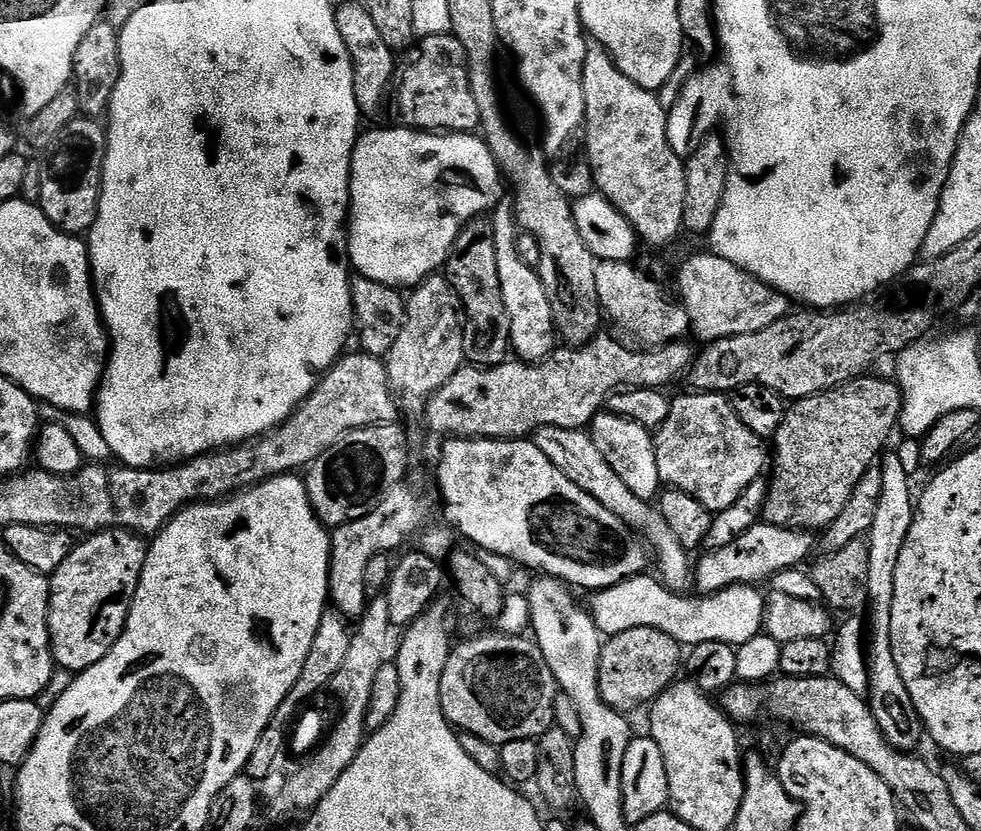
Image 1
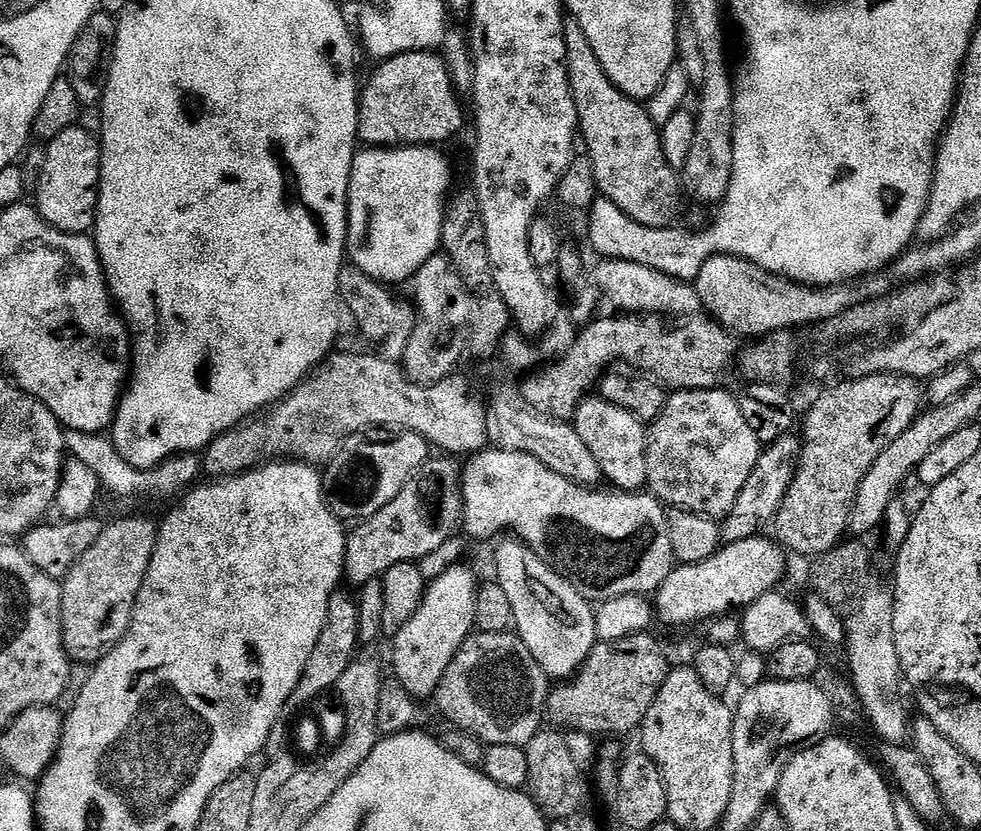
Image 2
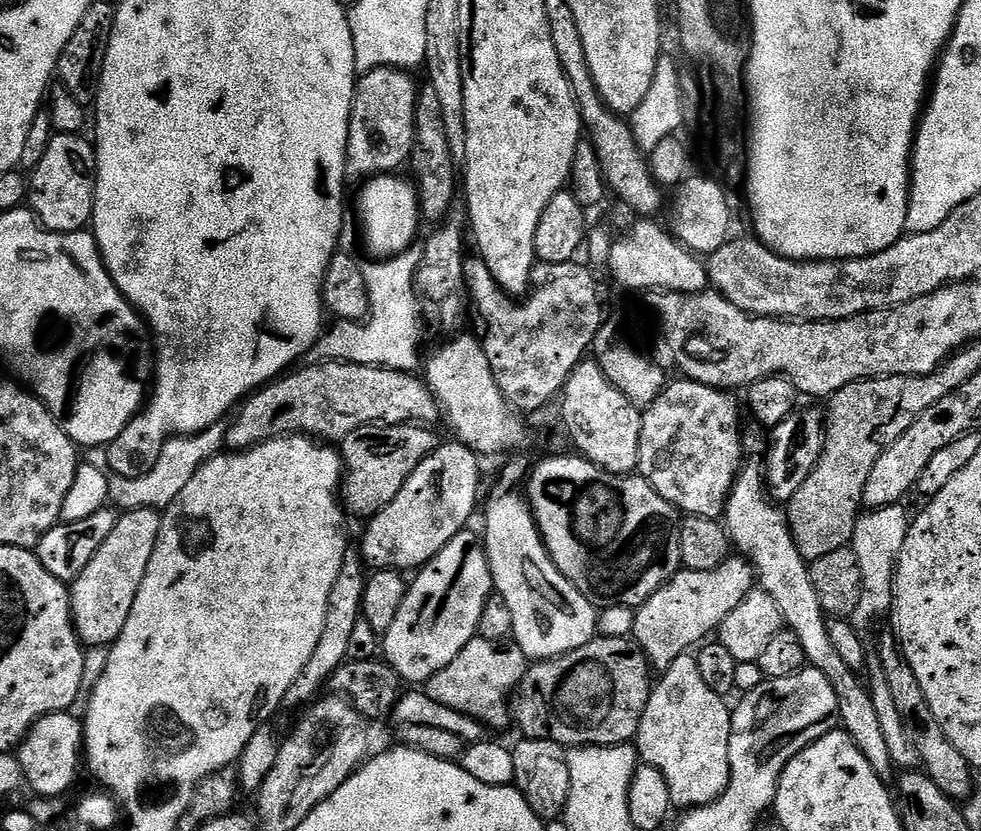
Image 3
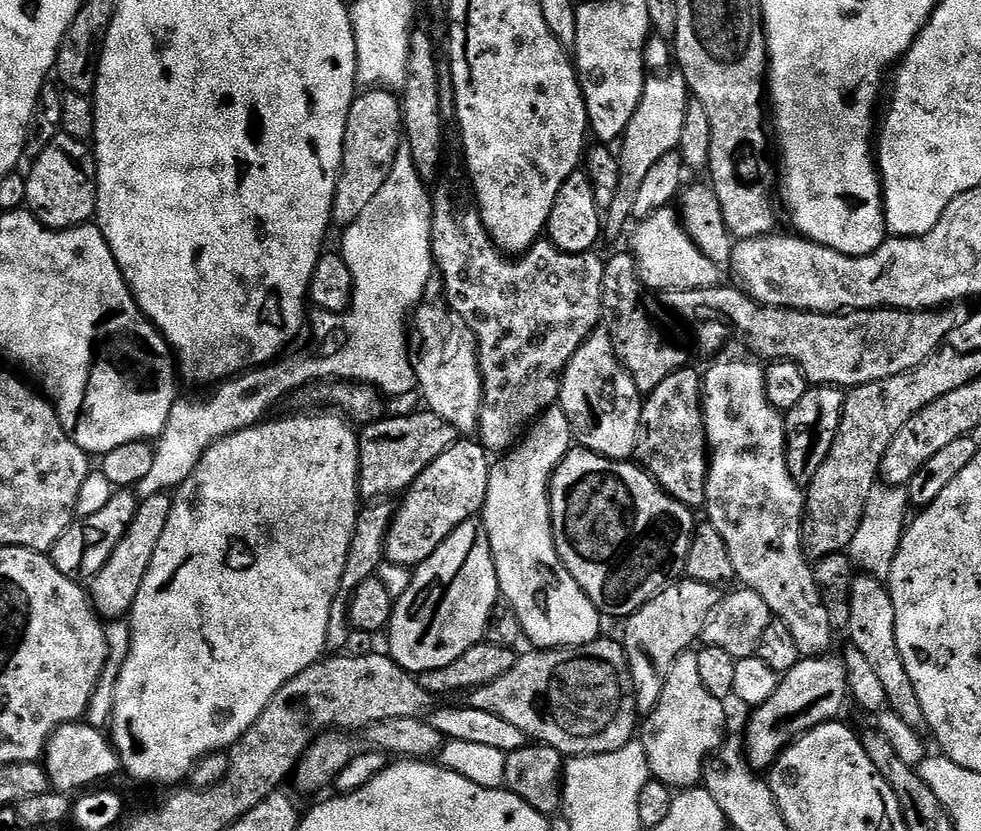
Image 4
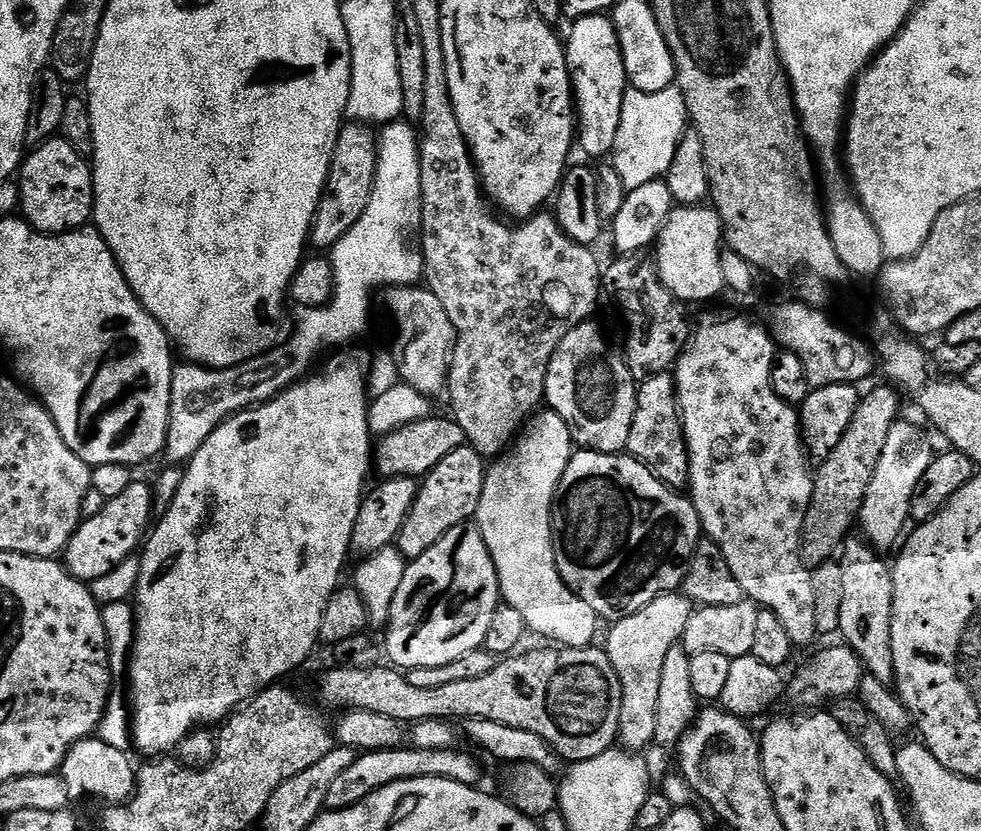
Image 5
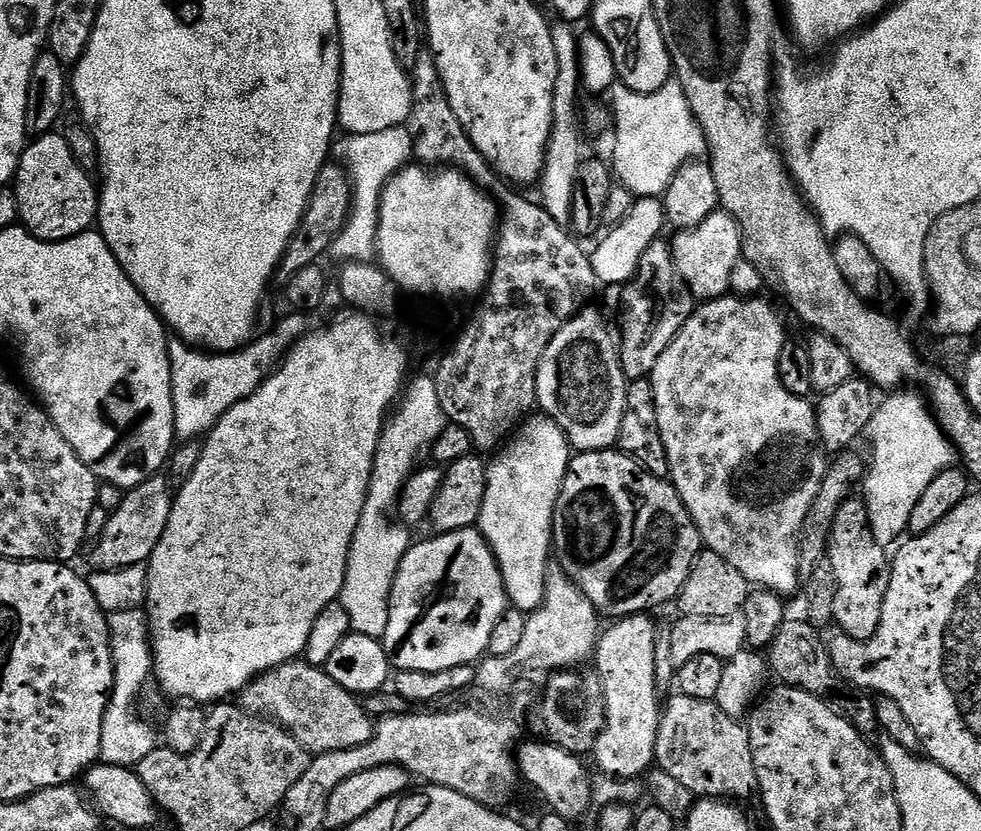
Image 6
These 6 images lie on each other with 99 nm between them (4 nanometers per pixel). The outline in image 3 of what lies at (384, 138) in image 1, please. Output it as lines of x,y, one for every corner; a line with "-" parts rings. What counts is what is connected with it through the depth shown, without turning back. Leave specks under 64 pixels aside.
385,174
371,177
361,187
365,188
360,192
360,224
364,227
364,244
373,252
373,257
398,256
401,252
408,251
417,243
416,231
419,230
420,224
422,225
420,197
417,185
411,179
408,180
403,180
400,174

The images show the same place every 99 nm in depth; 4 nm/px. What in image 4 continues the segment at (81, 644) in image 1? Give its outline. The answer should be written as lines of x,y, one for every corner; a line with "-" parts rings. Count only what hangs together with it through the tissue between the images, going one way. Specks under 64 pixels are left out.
171,495
143,497
127,534
118,542
98,574
91,577
90,601
96,616
108,622
116,622
131,613
132,603
134,598
138,598
138,590
142,586
142,578
146,576
150,558
154,556
154,546
158,546
158,538
162,538
162,530
166,530
166,518
170,518
171,509

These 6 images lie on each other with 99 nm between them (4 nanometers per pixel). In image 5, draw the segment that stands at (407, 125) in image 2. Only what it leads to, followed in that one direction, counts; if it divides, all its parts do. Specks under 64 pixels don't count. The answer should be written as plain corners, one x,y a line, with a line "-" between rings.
348,122
341,127
340,137
334,146
330,174
312,223
311,247
316,247
316,250
331,250
335,244
342,242
343,236
350,234
350,230
358,223
358,218
366,214
366,206
370,206
370,194
376,181
377,143
377,133
367,124

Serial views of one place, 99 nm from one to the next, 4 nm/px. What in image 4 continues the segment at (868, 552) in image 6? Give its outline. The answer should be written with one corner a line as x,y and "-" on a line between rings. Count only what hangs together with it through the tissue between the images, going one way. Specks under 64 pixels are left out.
860,574
853,579
849,590
849,622
846,633
850,639
851,647
862,653
862,658
870,662
874,674
882,682
882,690
886,690
888,708
906,722
906,726
917,730
925,727
922,706
918,706
912,683
908,680
906,668
900,657
898,642
896,641
896,623
894,622
894,606
892,596
889,594
883,579

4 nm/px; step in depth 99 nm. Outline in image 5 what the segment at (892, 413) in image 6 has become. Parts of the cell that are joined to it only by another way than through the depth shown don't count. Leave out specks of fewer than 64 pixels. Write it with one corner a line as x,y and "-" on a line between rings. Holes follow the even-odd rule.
897,422
892,427
886,438
886,446
882,450
882,458
878,458
874,478
866,490
866,498
862,502
858,521
858,528
864,531
861,532
863,539
867,540
873,548
885,550
884,548
897,547
901,539
900,531
903,530
904,523
909,523
910,520
908,511
914,486
918,486
922,474
926,474
926,466
930,466
932,457
933,453
927,452
920,445
920,432
914,425
-
896,539
898,539
897,544

